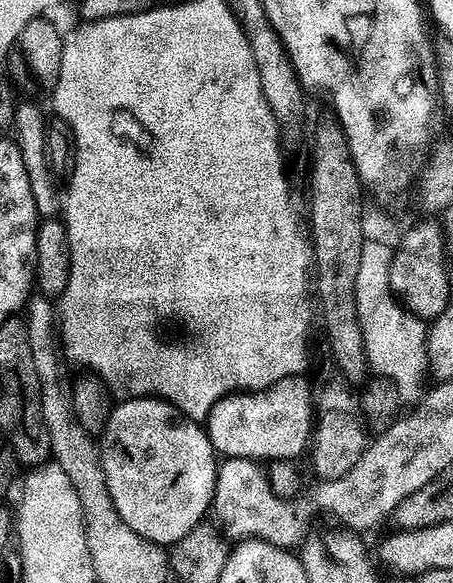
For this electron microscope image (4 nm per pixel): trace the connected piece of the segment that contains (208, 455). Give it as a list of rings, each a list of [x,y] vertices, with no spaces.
[[[127,398],[118,401],[114,405],[113,411],[109,414],[107,428],[99,435],[99,449],[103,472],[107,480],[107,488],[111,492],[111,500],[115,504],[119,516],[123,516],[127,528],[131,528],[136,534],[143,536],[149,542],[156,542],[158,546],[168,548],[173,543],[178,542],[183,536],[190,534],[196,526],[202,525],[204,518],[201,517],[204,514],[208,515],[210,513],[213,505],[213,489],[215,488],[219,465],[218,455],[215,453],[212,444],[209,443],[208,433],[203,429],[202,423],[188,418],[186,414],[179,412],[179,408],[175,408],[171,403],[165,402],[161,398]]]

